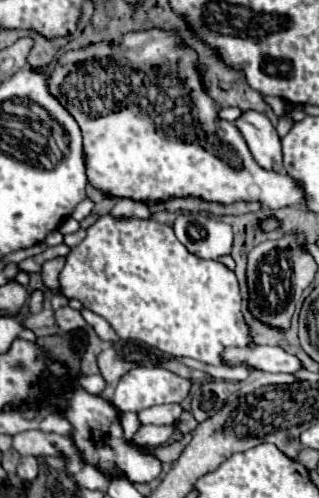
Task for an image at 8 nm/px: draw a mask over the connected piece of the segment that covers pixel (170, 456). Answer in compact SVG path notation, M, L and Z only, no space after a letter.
M188 433L188 435L184 435L182 441L176 441L176 443L168 445L168 447L160 447L160 449L156 449L154 453L156 453L156 457L160 457L162 463L174 463L174 461L180 457L180 453L188 447L190 441L192 441L192 435Z

